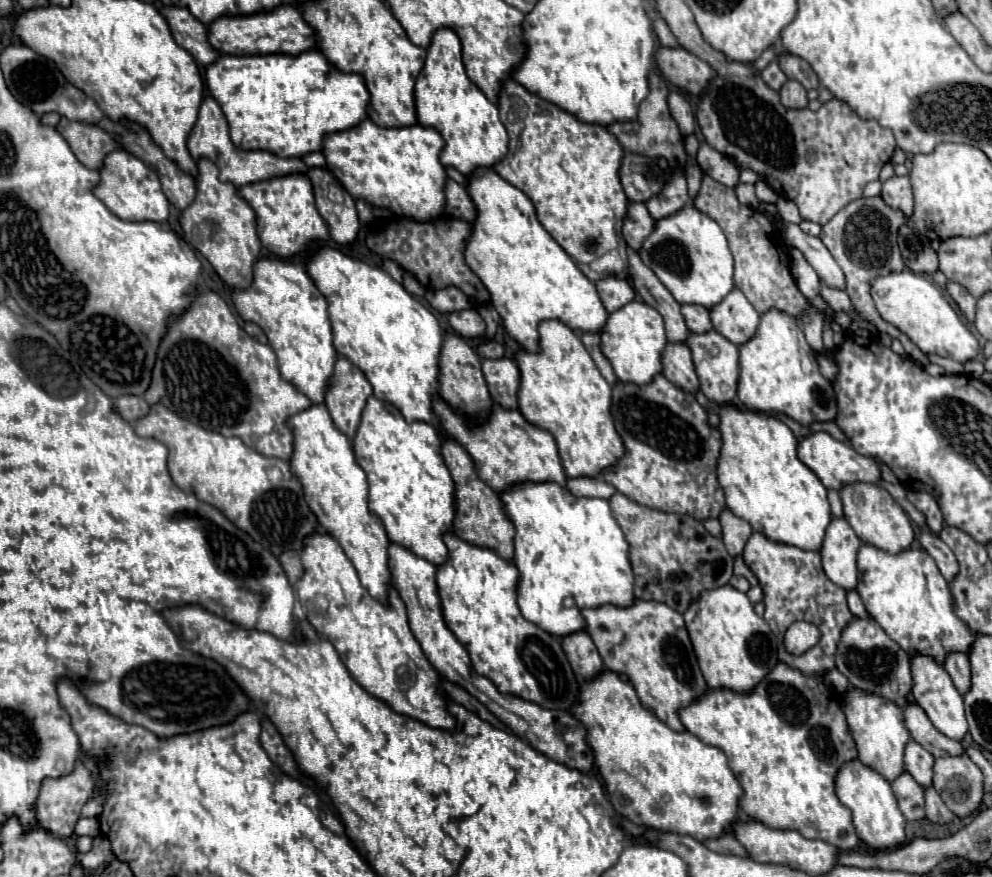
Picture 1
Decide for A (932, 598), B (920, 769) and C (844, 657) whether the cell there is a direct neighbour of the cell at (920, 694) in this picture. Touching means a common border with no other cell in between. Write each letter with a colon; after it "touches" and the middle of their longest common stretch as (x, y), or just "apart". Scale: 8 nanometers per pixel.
A: touches (928, 656)
B: apart
C: touches (911, 678)

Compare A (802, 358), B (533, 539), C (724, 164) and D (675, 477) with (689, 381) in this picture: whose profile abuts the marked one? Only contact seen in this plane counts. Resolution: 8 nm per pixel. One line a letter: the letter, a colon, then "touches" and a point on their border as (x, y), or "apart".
A: apart
B: apart
C: apart
D: touches (676, 385)

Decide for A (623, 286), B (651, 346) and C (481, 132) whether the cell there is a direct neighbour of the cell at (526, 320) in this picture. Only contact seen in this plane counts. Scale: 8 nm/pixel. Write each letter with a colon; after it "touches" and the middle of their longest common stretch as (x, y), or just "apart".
A: touches (601, 298)
B: touches (604, 324)
C: touches (479, 168)

